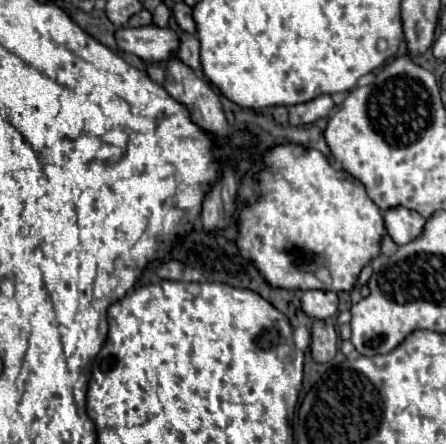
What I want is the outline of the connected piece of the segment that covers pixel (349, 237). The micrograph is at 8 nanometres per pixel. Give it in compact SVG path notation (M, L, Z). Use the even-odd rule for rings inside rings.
M277 146L265 154L265 164L267 170L257 176L261 198L255 204L245 206L239 214L237 246L241 254L251 260L275 288L351 292L361 270L381 252L385 222L379 206L367 196L365 186L357 178L343 170L335 170L319 150Z

